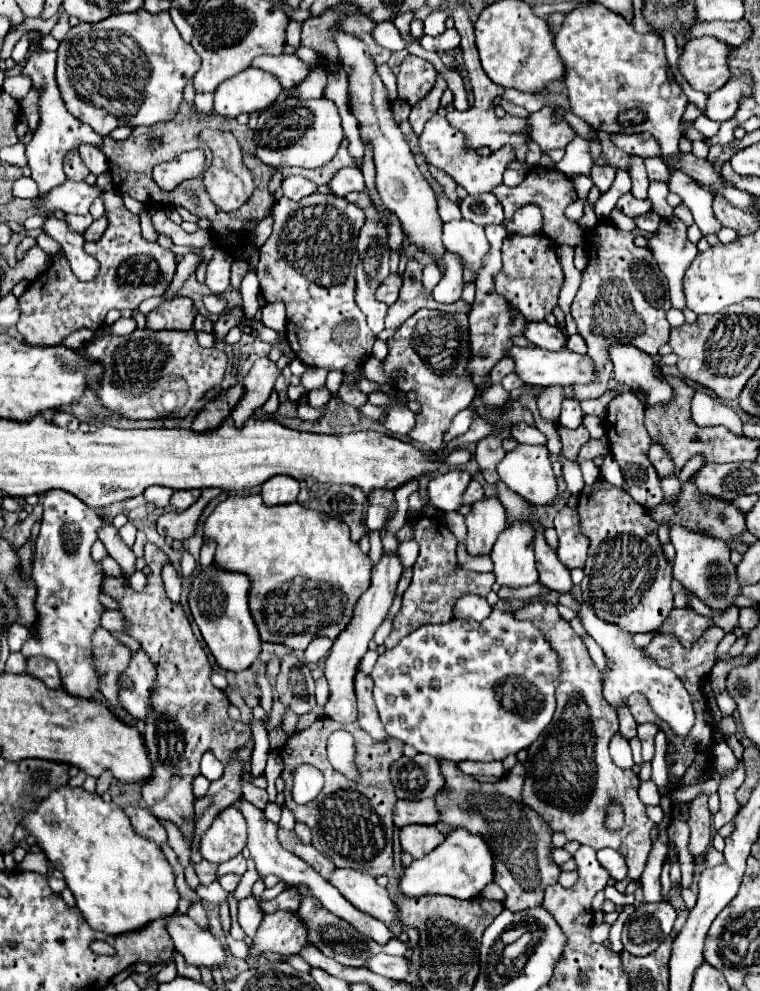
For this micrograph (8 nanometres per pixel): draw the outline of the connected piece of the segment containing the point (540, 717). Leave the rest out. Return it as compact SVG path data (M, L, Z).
M492 611L484 621L472 621L472 619L452 619L448 623L440 623L440 625L422 625L420 629L412 631L408 637L404 637L394 649L384 651L378 657L378 663L372 671L372 681L374 681L374 701L378 705L378 713L380 719L384 723L384 729L390 737L412 745L418 753L426 753L436 757L438 761L502 761L508 755L516 755L522 749L528 749L538 737L540 733L548 727L548 723L552 721L554 709L556 709L556 687L560 683L560 659L556 655L556 651L550 647L550 643L546 641L546 637L540 633L540 629L536 629L530 621L516 621L512 613L508 611Z

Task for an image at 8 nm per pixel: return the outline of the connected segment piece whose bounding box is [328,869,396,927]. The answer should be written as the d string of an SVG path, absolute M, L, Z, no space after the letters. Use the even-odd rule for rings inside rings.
M334 869L328 879L356 909L384 921L388 927L396 921L396 905L392 903L388 889L380 887L368 873L354 869Z

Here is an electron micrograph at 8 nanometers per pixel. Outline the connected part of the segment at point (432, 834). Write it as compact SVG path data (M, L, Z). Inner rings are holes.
M406 825L400 829L400 843L414 859L422 859L444 841L444 835L432 825Z

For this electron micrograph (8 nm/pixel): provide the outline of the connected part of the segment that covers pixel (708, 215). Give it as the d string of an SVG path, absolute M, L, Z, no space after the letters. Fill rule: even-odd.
M670 169L670 175L672 175L670 191L678 193L682 197L682 201L684 201L684 205L690 207L690 211L694 215L694 221L700 227L700 231L704 235L708 235L708 233L716 235L722 225L716 221L716 217L712 213L712 193L702 189L696 181L692 181L682 171Z

